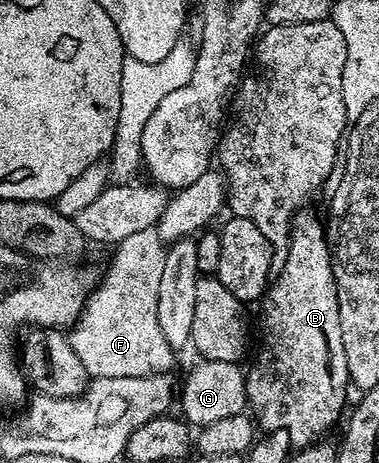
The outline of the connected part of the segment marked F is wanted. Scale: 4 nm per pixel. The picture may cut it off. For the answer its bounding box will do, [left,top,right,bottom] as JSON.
[69,225,175,377]

